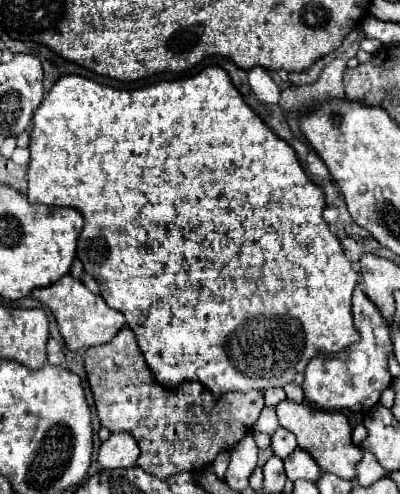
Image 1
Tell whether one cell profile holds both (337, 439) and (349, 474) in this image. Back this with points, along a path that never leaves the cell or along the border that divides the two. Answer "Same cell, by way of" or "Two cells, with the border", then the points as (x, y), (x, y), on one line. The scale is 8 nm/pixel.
Same cell, by way of (341, 457)

